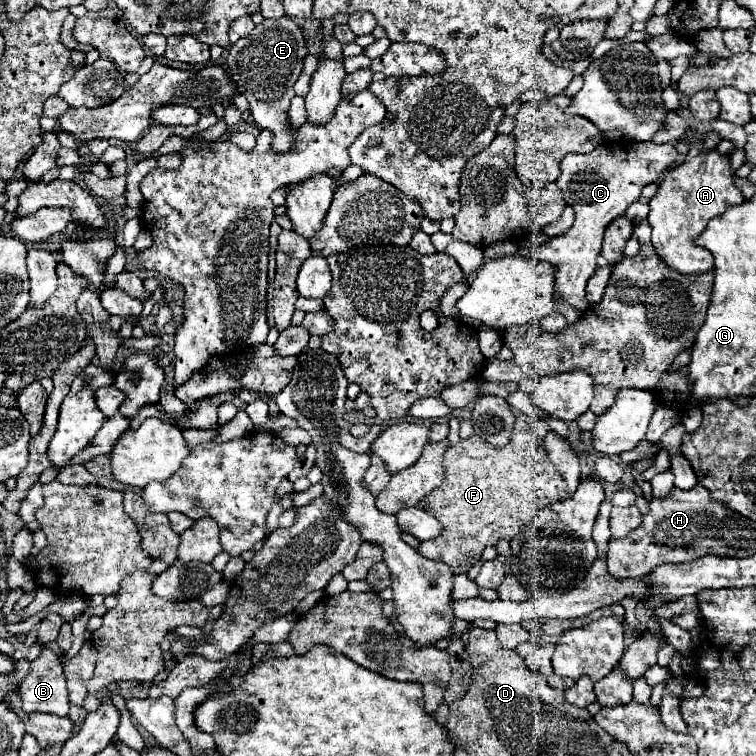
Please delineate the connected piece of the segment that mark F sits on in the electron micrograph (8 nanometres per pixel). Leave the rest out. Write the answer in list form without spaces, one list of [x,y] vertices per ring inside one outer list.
[[[520,418],[506,446],[494,446],[472,436],[450,446],[443,463],[445,480],[424,498],[424,506],[442,522],[444,532],[436,540],[422,542],[418,552],[430,560],[450,564],[454,574],[468,572],[486,546],[496,546],[500,538],[512,540],[534,518],[536,510],[566,498],[566,484],[556,466],[548,462],[544,440]]]

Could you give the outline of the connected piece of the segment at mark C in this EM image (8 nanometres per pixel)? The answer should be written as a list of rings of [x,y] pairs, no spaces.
[[[622,140],[622,142],[606,142],[600,144],[596,150],[588,152],[588,154],[566,154],[562,158],[562,174],[556,180],[556,186],[562,190],[566,204],[570,204],[576,212],[576,220],[572,224],[572,228],[556,238],[550,238],[546,244],[542,244],[534,256],[550,262],[556,270],[556,302],[568,304],[576,310],[586,310],[588,308],[588,300],[586,300],[586,284],[592,278],[594,270],[596,270],[596,256],[600,254],[600,246],[602,246],[602,238],[604,238],[604,230],[606,226],[616,218],[622,216],[626,212],[626,208],[636,202],[640,198],[640,190],[646,184],[652,182],[660,182],[664,172],[668,172],[674,162],[678,158],[678,152],[674,150],[674,144],[654,144],[654,142],[630,142],[630,140]]]

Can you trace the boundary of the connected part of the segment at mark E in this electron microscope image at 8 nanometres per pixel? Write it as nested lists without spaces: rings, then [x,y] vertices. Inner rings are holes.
[[[266,18],[248,36],[240,38],[228,48],[224,66],[238,86],[238,92],[246,96],[254,122],[260,128],[270,128],[274,132],[272,148],[276,152],[286,152],[292,148],[294,136],[292,128],[288,126],[286,112],[294,96],[292,86],[302,72],[306,54],[308,50],[302,30],[290,18]]]

